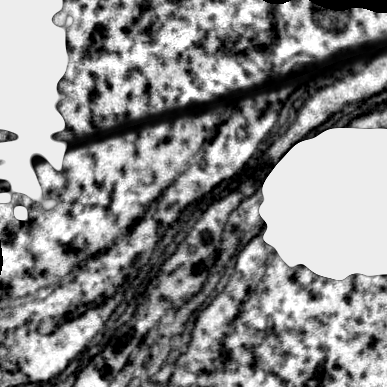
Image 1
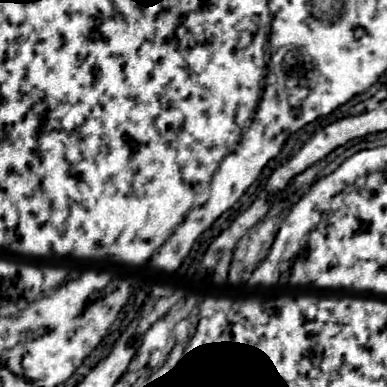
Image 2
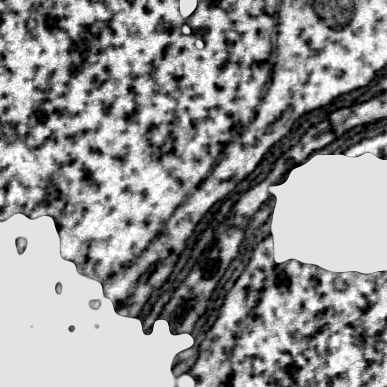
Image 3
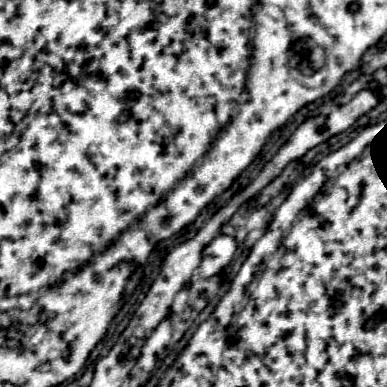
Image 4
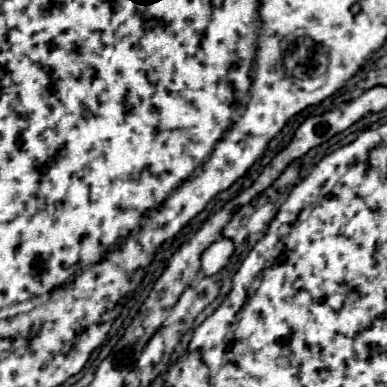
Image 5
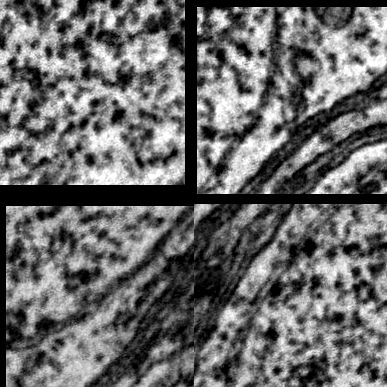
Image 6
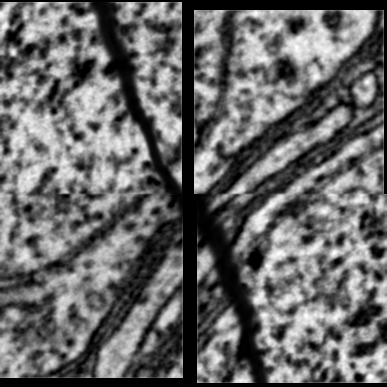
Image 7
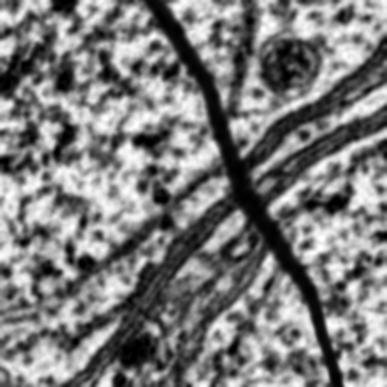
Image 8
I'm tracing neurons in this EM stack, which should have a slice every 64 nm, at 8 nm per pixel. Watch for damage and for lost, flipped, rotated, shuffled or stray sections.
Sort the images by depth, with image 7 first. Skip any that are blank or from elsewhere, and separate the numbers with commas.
7, 4, 5, 8, 1, 2, 6, 3

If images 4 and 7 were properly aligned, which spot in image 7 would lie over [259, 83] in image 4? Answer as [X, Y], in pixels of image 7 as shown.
[238, 99]

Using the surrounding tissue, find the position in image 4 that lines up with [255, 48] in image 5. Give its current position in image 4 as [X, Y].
[255, 48]

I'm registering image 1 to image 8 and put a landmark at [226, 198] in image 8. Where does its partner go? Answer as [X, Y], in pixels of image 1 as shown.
[199, 195]

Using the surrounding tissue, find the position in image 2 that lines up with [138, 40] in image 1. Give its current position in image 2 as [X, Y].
[134, 39]

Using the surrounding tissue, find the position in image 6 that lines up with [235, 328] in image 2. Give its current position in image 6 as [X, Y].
[232, 369]

